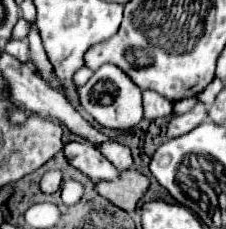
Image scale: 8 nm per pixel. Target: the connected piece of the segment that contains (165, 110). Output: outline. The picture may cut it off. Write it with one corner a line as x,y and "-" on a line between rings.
142,91
144,97
144,119
158,119
158,117
168,117
172,113
172,103
166,101
160,93
156,91

